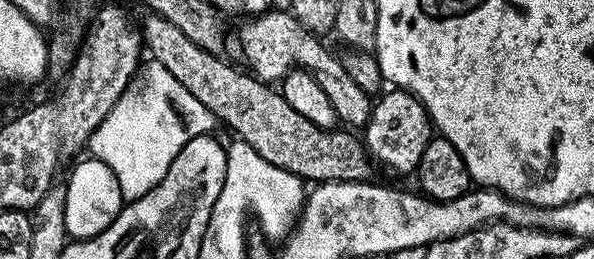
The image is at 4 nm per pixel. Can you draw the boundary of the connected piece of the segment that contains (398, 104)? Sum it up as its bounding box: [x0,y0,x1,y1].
[363,88,435,175]

